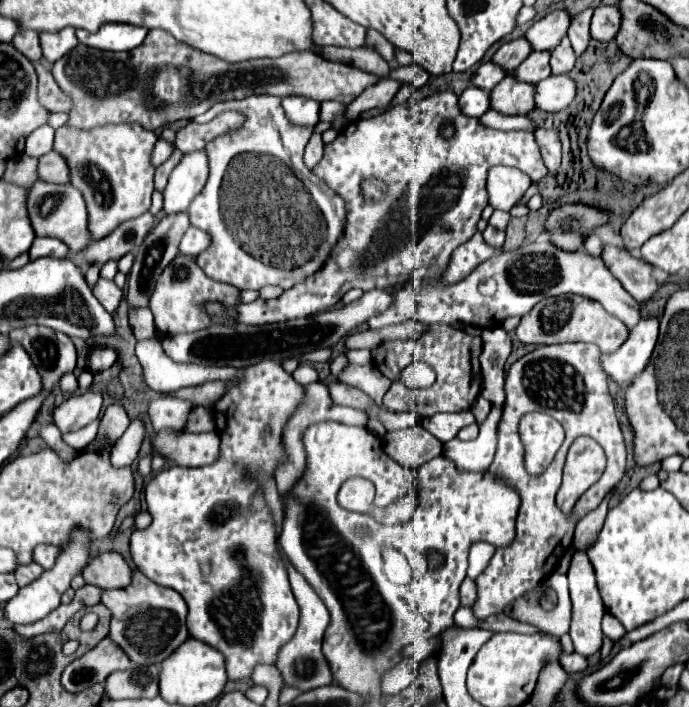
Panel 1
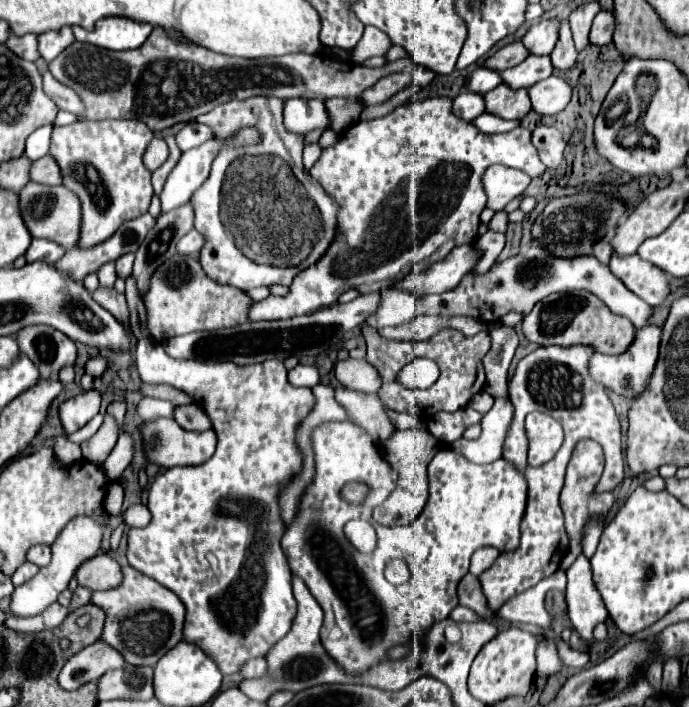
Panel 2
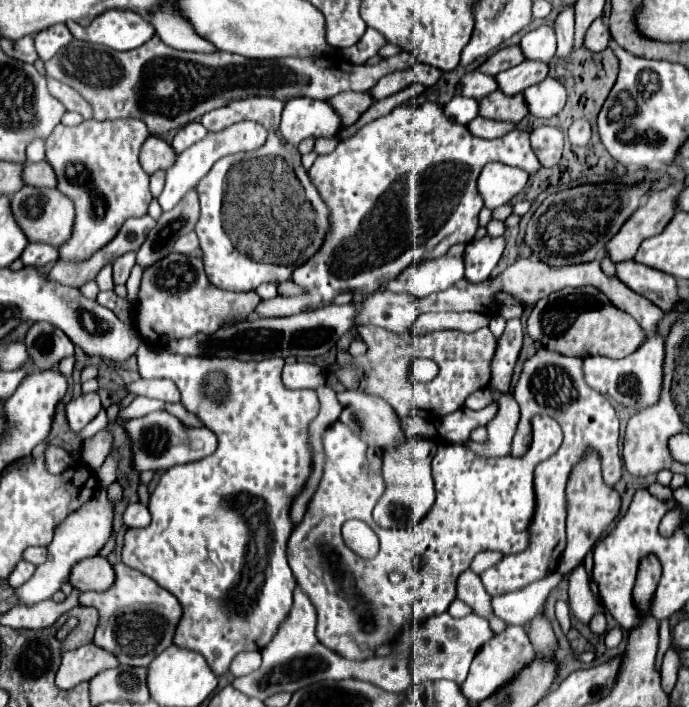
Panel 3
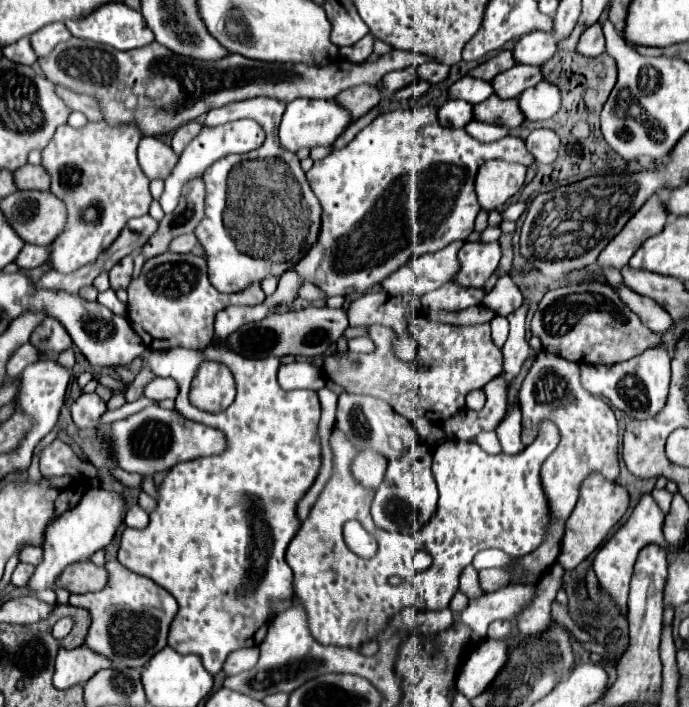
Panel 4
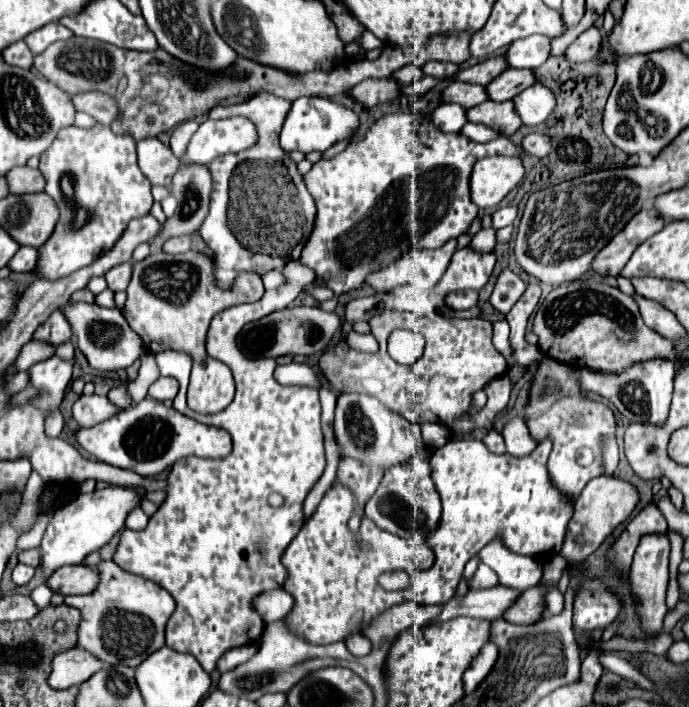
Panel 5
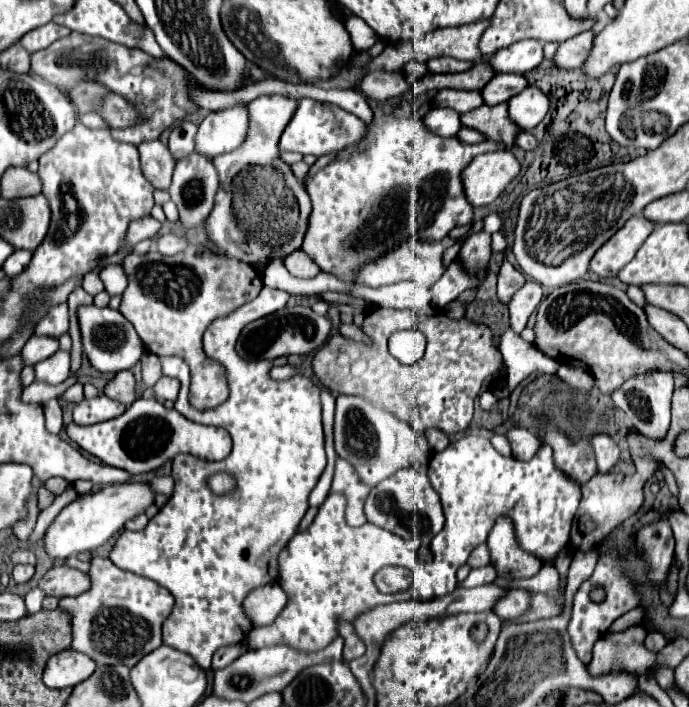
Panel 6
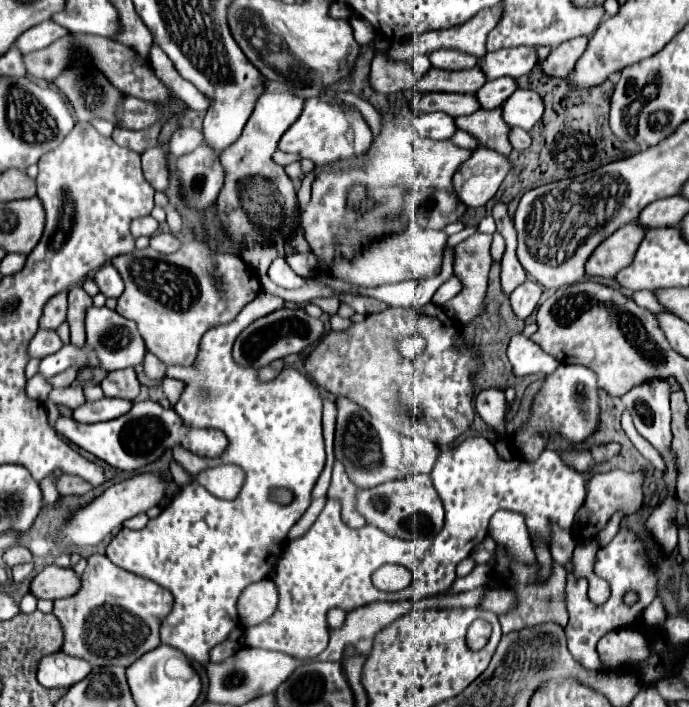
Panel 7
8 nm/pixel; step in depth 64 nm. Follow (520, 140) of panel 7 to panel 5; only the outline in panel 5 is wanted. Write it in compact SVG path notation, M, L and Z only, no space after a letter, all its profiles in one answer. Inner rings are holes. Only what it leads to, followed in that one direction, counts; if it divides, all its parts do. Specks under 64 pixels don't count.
M532 132L532 134L524 136L522 148L524 148L528 154L534 154L534 156L540 156L540 158L542 158L542 156L548 154L548 148L550 148L548 136L538 134L538 132Z

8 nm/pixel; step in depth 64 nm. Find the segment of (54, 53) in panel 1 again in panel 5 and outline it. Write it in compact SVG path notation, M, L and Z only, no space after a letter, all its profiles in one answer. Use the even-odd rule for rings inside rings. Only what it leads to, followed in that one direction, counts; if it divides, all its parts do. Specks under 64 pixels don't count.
M52 22L52 24L48 24L48 26L44 26L44 28L36 30L36 32L30 32L30 34L24 38L24 42L26 42L28 48L32 50L32 54L40 54L40 52L44 52L50 44L54 44L54 42L58 42L58 40L66 40L66 38L70 38L70 36L72 36L72 32L70 32L66 26L62 26L60 22Z

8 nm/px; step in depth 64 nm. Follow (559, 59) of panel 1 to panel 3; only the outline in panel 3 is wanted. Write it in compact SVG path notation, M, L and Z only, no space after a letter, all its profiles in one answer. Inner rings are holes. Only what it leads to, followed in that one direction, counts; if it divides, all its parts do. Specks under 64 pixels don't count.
M574 4L566 6L554 20L554 30L558 36L558 52L556 56L566 58L572 52L572 40L574 40Z

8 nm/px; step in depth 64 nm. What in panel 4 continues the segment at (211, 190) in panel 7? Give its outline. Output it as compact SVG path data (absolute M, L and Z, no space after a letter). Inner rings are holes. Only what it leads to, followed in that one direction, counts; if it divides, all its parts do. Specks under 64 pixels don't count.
M202 176L188 180L182 186L182 194L180 194L180 202L178 202L176 210L172 214L164 216L164 220L160 222L154 236L142 248L144 256L152 258L158 254L164 254L168 250L168 244L172 242L172 238L194 232L194 228L204 218L204 198L206 198L206 190L204 190Z

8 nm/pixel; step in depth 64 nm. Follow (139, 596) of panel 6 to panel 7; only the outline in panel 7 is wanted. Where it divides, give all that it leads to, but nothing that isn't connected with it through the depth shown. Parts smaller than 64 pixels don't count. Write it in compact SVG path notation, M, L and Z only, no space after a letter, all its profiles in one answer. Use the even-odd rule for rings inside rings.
M92 554L88 558L88 566L86 566L84 574L80 576L80 582L82 582L82 586L74 596L56 600L54 608L52 608L52 614L58 618L62 632L64 632L64 644L60 648L64 654L78 656L78 658L90 662L92 666L114 666L114 664L130 666L142 654L160 646L158 630L160 630L162 620L172 610L172 602L174 602L172 594L166 588L156 586L156 582L152 582L152 580L134 576L128 570L120 570L104 554Z

